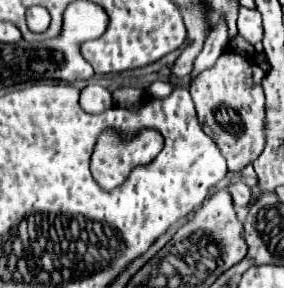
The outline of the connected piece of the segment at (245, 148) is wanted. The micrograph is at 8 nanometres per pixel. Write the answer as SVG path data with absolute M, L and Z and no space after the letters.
M224 52L214 68L202 72L198 80L190 84L190 96L196 104L198 120L204 132L218 144L222 156L228 162L230 172L238 172L252 164L262 152L264 132L264 92L262 92L264 72L250 58L242 58L234 52Z

